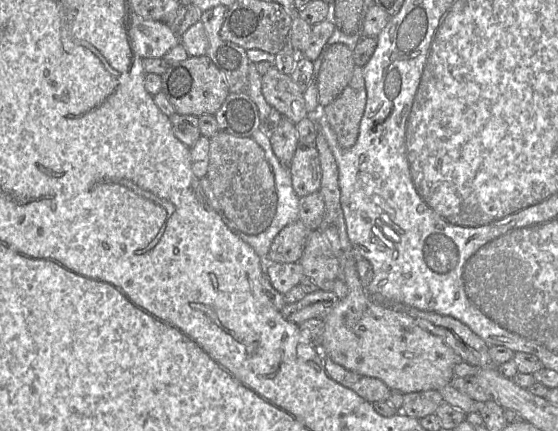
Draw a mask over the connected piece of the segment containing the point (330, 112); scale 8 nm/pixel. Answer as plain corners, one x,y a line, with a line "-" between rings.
356,65
352,79
343,92
330,104
320,108
343,148
351,148
357,141
366,99
364,71

